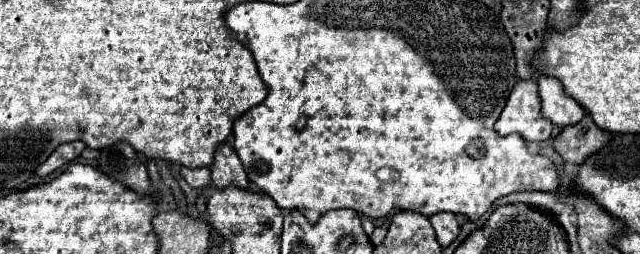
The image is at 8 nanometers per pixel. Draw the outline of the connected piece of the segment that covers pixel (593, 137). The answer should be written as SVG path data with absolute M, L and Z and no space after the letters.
M586 113L580 123L560 129L560 133L552 141L552 147L562 157L564 163L578 165L594 151L602 149L610 139L612 139L612 133L602 131Z

